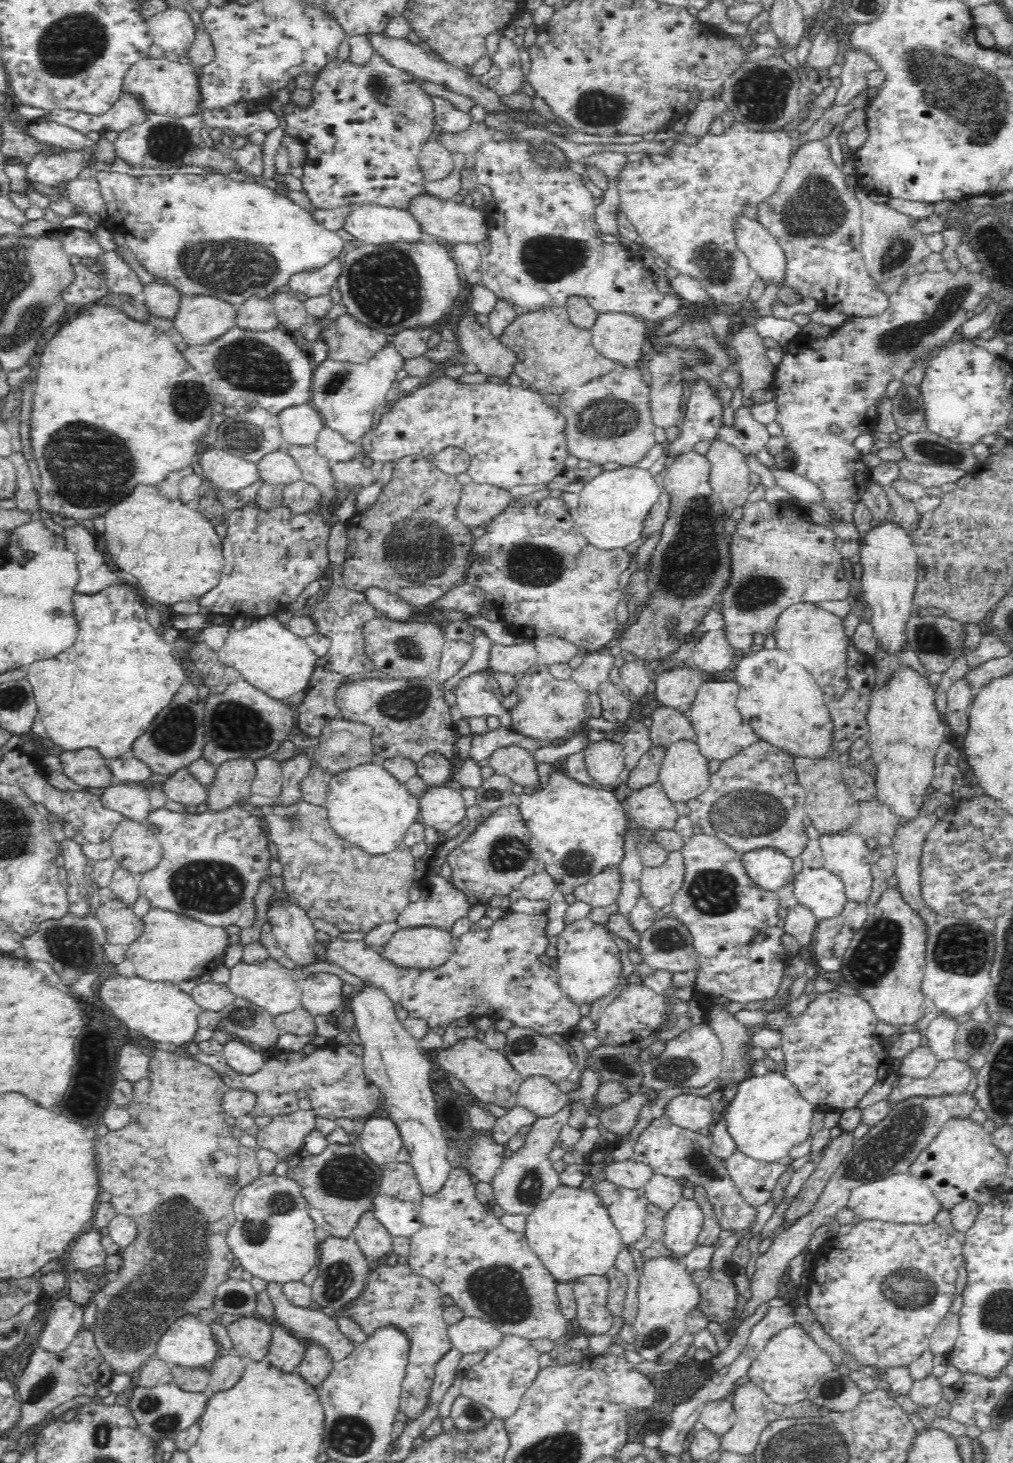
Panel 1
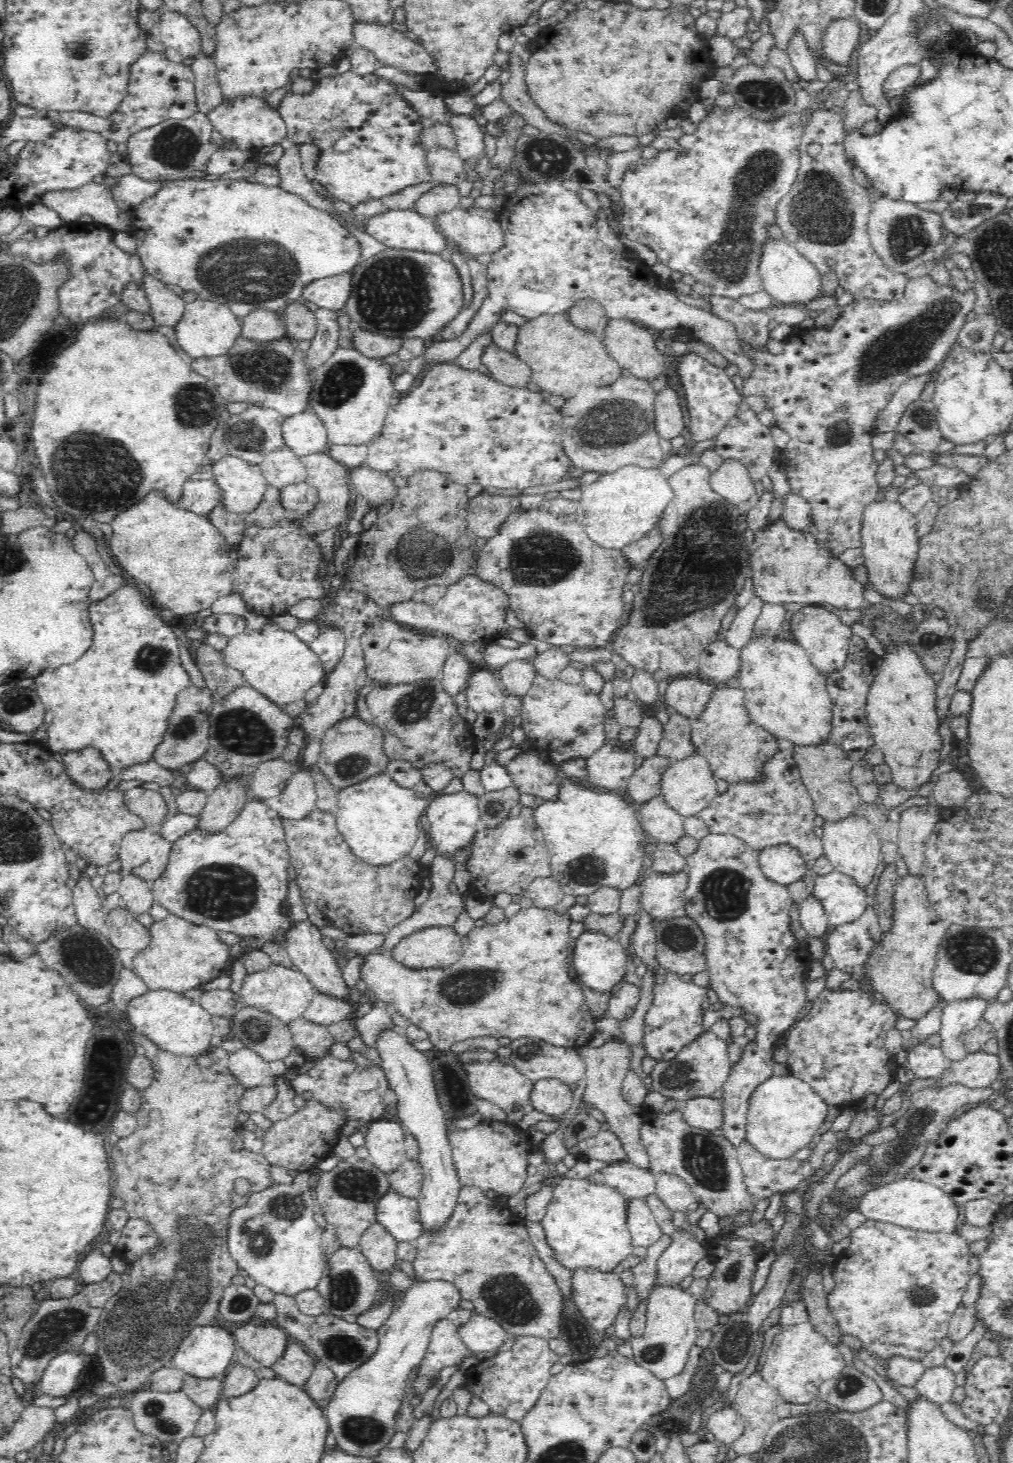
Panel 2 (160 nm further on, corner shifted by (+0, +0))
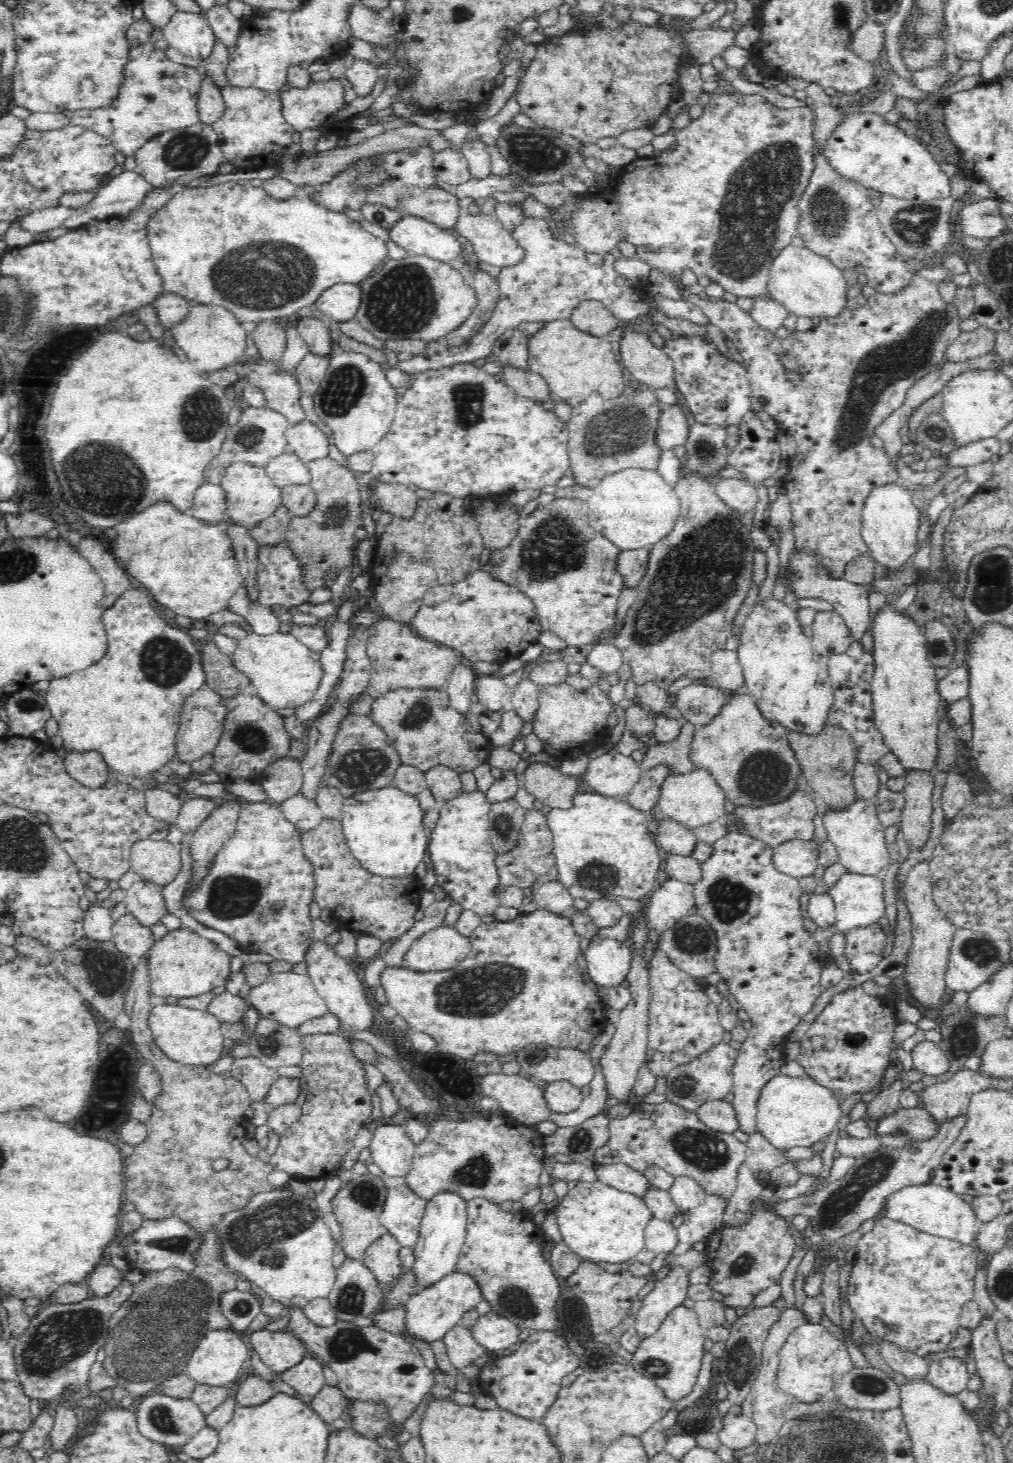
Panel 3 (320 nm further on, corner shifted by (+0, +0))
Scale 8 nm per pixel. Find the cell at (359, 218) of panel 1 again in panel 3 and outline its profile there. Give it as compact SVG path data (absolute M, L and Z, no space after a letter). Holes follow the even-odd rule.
M402 214L402 218L388 228L388 236L394 244L411 255L428 256L441 262L451 263L459 258L463 251L463 246L457 241L453 231L439 228L418 216Z

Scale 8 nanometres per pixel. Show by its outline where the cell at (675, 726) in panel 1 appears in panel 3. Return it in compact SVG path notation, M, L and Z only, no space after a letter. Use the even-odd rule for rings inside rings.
M687 722L680 726L680 734L670 742L649 743L645 750L646 757L639 763L641 771L649 770L665 764L671 773L686 774L694 770L695 766L690 758L691 742L694 732L691 725Z

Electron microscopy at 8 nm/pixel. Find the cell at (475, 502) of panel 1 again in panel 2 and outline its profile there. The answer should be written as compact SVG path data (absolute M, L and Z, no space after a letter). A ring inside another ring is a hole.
M482 491L467 502L466 524L475 532L476 537L486 539L494 536L502 521L516 510L520 510L517 496L487 494Z

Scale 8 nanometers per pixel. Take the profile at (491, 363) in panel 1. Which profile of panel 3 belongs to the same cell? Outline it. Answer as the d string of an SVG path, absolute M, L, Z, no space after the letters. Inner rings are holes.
M502 363L500 372L506 386L514 389L520 396L534 397L538 402L545 402L550 396L546 381L528 367L523 369L510 363Z

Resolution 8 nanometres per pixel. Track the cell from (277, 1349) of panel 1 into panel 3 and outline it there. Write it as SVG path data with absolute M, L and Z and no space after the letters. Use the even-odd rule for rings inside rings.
M307 1351L296 1364L284 1369L279 1376L298 1393L312 1396L325 1383L323 1368L324 1365Z

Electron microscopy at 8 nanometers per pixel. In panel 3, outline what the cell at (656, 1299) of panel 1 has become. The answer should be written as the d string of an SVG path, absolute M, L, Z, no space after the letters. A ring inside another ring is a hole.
M684 1304L676 1305L666 1313L654 1334L641 1338L630 1362L636 1371L654 1380L672 1402L682 1400L692 1392L697 1380L706 1331L700 1325L694 1308L686 1308Z

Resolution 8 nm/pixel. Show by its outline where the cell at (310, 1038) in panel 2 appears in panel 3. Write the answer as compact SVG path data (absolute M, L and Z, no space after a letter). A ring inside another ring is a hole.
M338 1032L310 1033L302 1036L301 1077L313 1094L300 1108L300 1116L280 1134L269 1164L274 1171L310 1179L336 1175L344 1160L344 1152L362 1125L370 1118L372 1103L368 1084L359 1059L353 1055L348 1041Z

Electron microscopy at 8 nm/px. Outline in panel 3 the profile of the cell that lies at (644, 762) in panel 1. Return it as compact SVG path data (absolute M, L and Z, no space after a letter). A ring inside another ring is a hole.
M658 764L654 768L641 771L638 780L627 792L626 802L633 808L650 815L658 805L662 783L670 774L671 770L665 764Z

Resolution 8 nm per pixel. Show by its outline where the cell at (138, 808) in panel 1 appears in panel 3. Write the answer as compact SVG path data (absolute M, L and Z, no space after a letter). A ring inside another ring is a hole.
M150 788L144 790L144 811L158 822L173 824L180 814L182 800L169 791Z

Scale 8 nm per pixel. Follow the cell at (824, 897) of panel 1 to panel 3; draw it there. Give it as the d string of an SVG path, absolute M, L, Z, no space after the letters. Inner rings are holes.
M845 873L826 893L834 901L836 932L877 923L885 914L883 882L877 876Z

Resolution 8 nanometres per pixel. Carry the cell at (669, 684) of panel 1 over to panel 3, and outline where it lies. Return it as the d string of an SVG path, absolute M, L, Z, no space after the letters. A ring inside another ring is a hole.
M687 681L684 688L676 692L674 706L680 714L691 725L704 725L724 706L727 692L725 690L702 686L702 684L691 684Z

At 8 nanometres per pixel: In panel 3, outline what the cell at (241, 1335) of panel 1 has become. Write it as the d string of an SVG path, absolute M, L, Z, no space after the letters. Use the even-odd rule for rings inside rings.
M254 1330L248 1334L252 1350L264 1366L281 1373L296 1364L307 1352L306 1347L292 1333L285 1331Z

